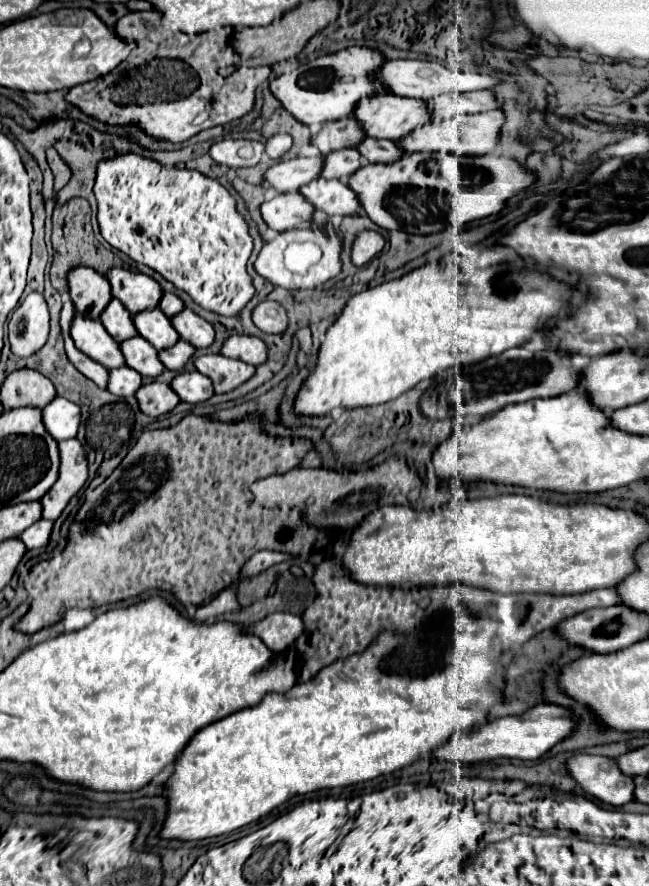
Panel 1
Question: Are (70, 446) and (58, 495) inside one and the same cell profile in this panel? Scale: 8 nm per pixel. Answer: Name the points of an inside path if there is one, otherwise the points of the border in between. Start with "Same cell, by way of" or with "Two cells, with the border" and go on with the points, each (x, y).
Same cell, by way of (67, 471)

